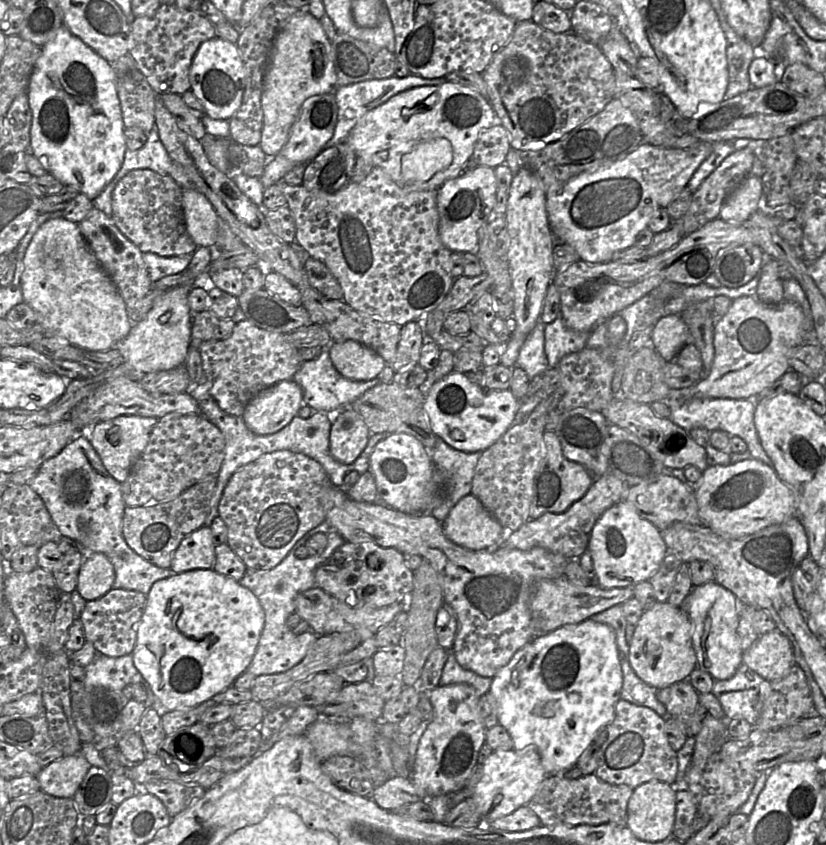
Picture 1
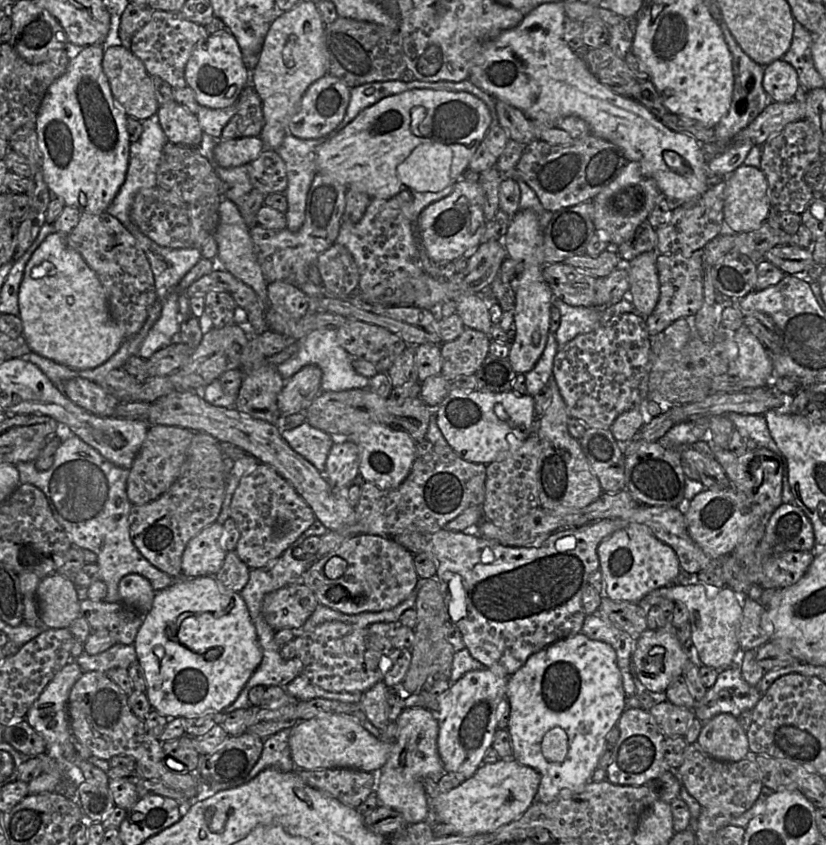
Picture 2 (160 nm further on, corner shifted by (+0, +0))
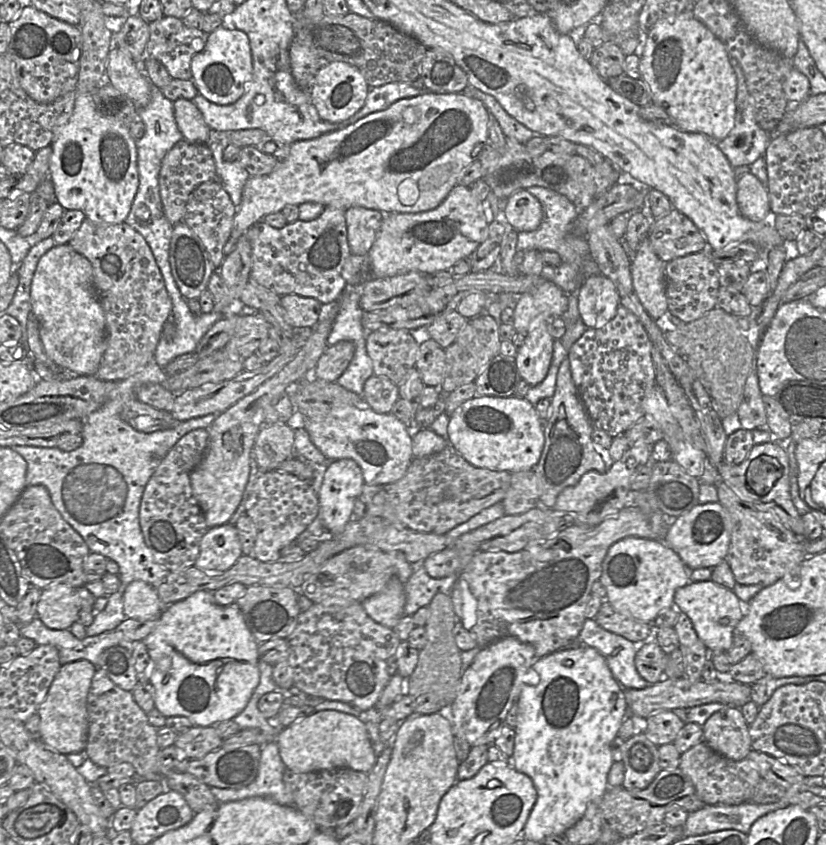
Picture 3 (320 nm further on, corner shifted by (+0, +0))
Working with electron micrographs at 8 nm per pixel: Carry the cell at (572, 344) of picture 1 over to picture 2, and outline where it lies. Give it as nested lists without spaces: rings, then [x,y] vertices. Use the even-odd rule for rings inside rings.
[[[557,297],[552,298],[552,305],[560,310],[560,325],[555,332],[559,346],[563,347],[580,334],[589,333],[601,326],[598,318],[602,317],[602,308],[571,306]]]

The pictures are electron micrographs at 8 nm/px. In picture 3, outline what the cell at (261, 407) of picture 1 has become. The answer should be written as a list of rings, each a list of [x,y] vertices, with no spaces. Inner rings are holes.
[[[340,341],[329,346],[314,369],[315,377],[328,382],[336,382],[348,368],[354,354],[355,346],[350,341]]]

